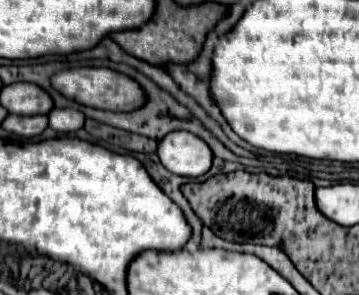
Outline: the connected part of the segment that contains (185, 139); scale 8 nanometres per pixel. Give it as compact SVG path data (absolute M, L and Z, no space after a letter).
M172 131L158 141L160 163L174 175L200 177L212 165L210 147L188 131Z

